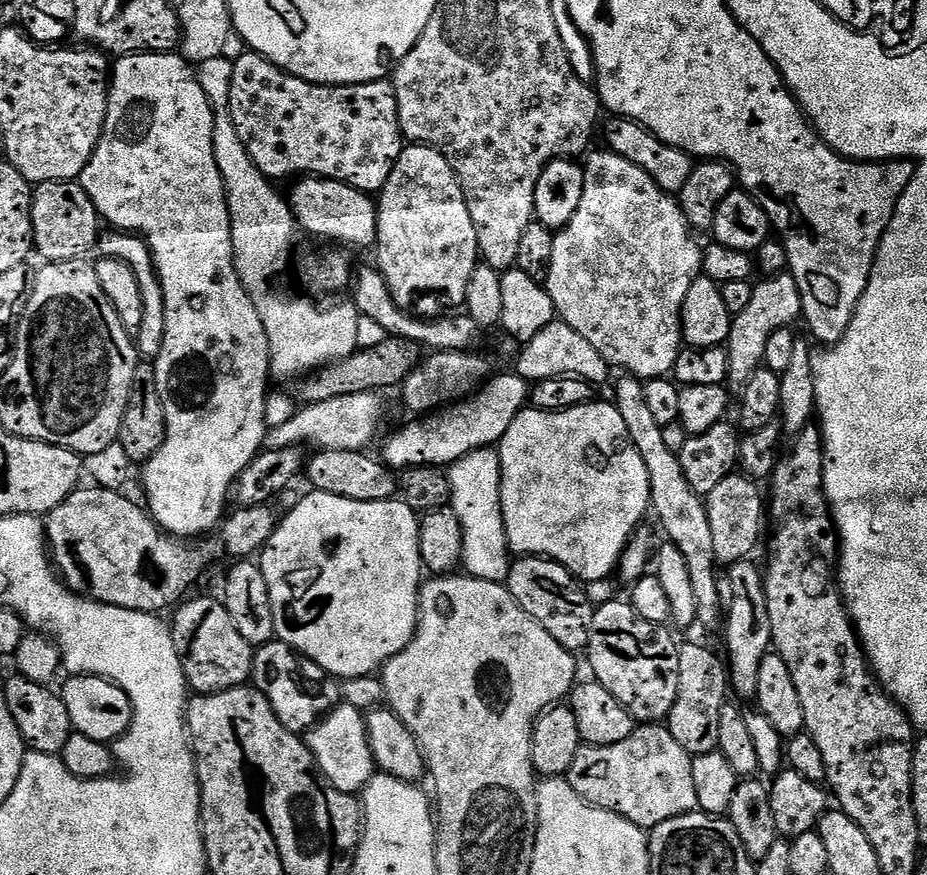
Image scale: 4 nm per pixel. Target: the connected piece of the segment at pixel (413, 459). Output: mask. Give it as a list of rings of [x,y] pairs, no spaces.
[[[518,373],[493,375],[466,400],[437,409],[394,433],[388,440],[383,461],[394,470],[430,465],[447,467],[477,449],[493,447],[505,436],[510,423],[530,400],[530,384]]]

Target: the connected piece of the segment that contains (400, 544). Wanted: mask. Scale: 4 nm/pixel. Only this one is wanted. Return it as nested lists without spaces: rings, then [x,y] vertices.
[[[309,491],[309,496],[304,496],[292,509],[288,512],[288,517],[281,519],[277,523],[274,534],[268,540],[268,544],[264,549],[259,553],[258,563],[262,574],[266,578],[266,586],[270,590],[270,606],[274,610],[274,626],[276,627],[275,639],[282,643],[286,643],[299,654],[305,661],[312,661],[317,664],[320,668],[321,673],[327,674],[332,678],[339,678],[341,681],[346,681],[359,676],[370,676],[376,673],[379,673],[383,669],[384,665],[388,663],[390,658],[394,658],[399,652],[404,649],[406,645],[416,636],[416,625],[420,623],[420,589],[422,587],[422,579],[420,580],[420,575],[425,575],[426,569],[424,566],[424,560],[420,556],[420,520],[418,519],[418,514],[409,504],[404,503],[403,500],[399,498],[393,498],[386,501],[354,501],[353,498],[338,497],[334,493],[326,493],[320,491]]]

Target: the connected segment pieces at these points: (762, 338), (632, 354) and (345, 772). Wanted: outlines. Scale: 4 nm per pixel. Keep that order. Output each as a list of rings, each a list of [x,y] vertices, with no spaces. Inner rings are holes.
[[[785,270],[777,276],[764,276],[761,281],[761,284],[755,285],[754,298],[750,298],[746,310],[742,310],[742,314],[732,318],[732,329],[726,345],[730,358],[727,378],[729,385],[744,385],[763,365],[766,345],[770,343],[770,334],[783,328],[792,328],[795,320],[799,321],[802,316],[802,294],[791,272]]]
[[[592,150],[587,153],[582,167],[584,169],[582,202],[578,202],[578,210],[574,210],[574,218],[570,218],[568,225],[555,233],[554,254],[546,268],[546,287],[556,307],[557,317],[573,327],[585,339],[587,347],[592,352],[596,351],[606,363],[613,364],[616,368],[624,368],[620,370],[627,375],[634,376],[641,382],[667,377],[672,371],[674,362],[678,362],[678,354],[685,347],[682,334],[682,306],[686,302],[686,294],[690,294],[690,286],[694,286],[694,282],[702,274],[704,250],[701,241],[698,242],[692,237],[694,229],[681,210],[679,199],[671,192],[662,191],[658,182],[654,182],[654,178],[650,178],[650,174],[642,170],[642,166],[634,166],[634,162],[626,162],[626,158],[607,150],[601,152]]]
[[[341,702],[328,712],[306,736],[308,749],[314,754],[321,774],[335,788],[343,792],[363,793],[364,787],[372,781],[372,777],[377,771],[376,763],[372,760],[372,750],[366,734],[364,717],[363,711]]]

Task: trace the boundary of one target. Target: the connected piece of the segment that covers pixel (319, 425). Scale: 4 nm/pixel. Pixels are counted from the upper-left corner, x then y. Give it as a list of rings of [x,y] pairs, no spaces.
[[[375,391],[336,396],[324,402],[303,405],[290,421],[269,428],[264,436],[265,451],[293,448],[312,442],[325,450],[363,451],[382,422],[382,396]]]

